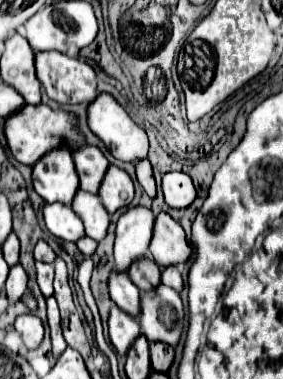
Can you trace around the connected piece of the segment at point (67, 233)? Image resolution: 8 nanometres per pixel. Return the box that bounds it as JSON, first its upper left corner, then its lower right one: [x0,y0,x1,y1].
[44,203,84,241]

